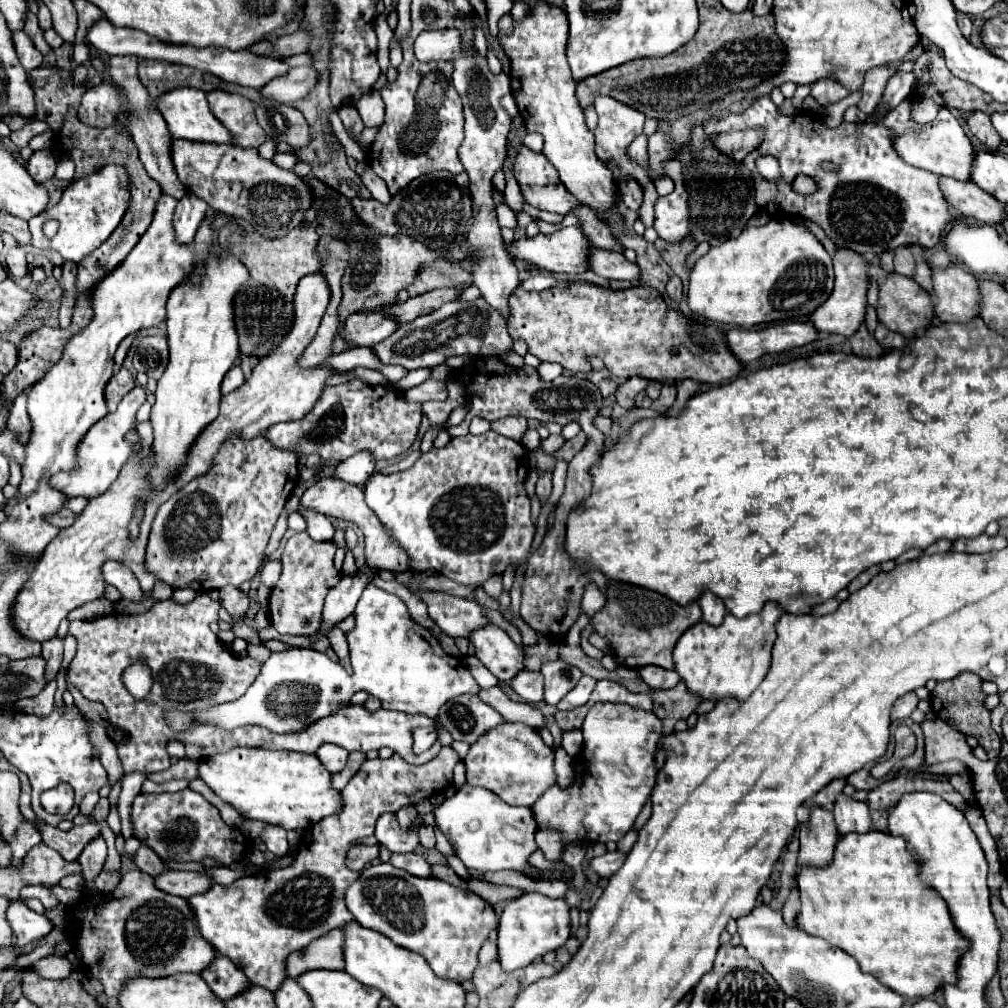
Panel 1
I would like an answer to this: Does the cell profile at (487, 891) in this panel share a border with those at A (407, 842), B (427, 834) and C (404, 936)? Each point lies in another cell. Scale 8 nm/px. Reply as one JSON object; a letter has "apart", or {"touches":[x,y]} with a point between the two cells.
{"A":"apart","B":"apart","C":{"touches":[483,898]}}

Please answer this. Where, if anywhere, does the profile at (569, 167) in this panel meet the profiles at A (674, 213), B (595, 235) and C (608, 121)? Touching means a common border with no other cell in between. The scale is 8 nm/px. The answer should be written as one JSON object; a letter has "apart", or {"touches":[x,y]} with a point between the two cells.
{"A":"apart","B":{"touches":[597,215]},"C":{"touches":[594,149]}}

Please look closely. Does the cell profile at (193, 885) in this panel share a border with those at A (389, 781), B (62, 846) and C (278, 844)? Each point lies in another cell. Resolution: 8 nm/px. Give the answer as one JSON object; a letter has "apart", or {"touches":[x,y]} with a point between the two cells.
{"A":{"touches":[200,893]},"B":"apart","C":"apart"}

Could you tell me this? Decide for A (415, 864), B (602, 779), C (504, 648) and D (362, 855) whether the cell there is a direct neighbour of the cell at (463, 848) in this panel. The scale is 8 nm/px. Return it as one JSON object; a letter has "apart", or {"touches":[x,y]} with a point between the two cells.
{"A":"apart","B":{"touches":[534,818]},"C":"apart","D":"apart"}

